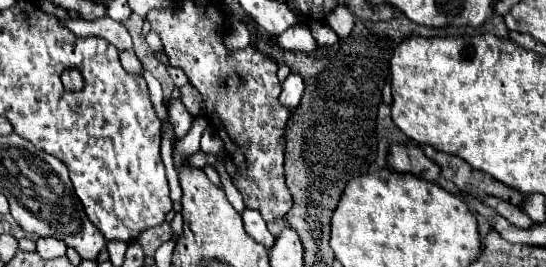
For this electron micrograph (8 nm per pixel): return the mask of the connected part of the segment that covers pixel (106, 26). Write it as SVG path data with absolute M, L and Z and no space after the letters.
M108 16L98 20L84 21L72 17L59 18L62 25L68 28L76 36L98 36L108 40L119 52L133 47L132 38L123 23L116 22Z

